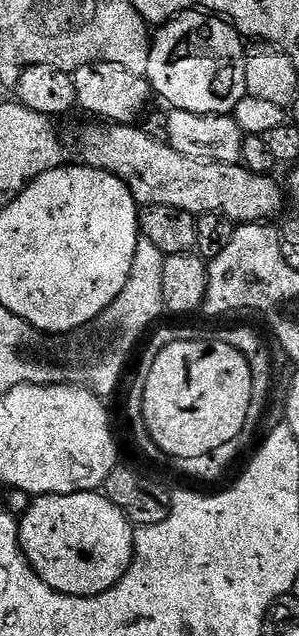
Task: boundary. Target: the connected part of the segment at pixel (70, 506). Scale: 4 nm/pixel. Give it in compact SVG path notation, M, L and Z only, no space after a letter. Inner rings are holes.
M99 491L37 496L19 517L20 548L46 586L67 596L97 596L110 590L132 565L134 526Z

